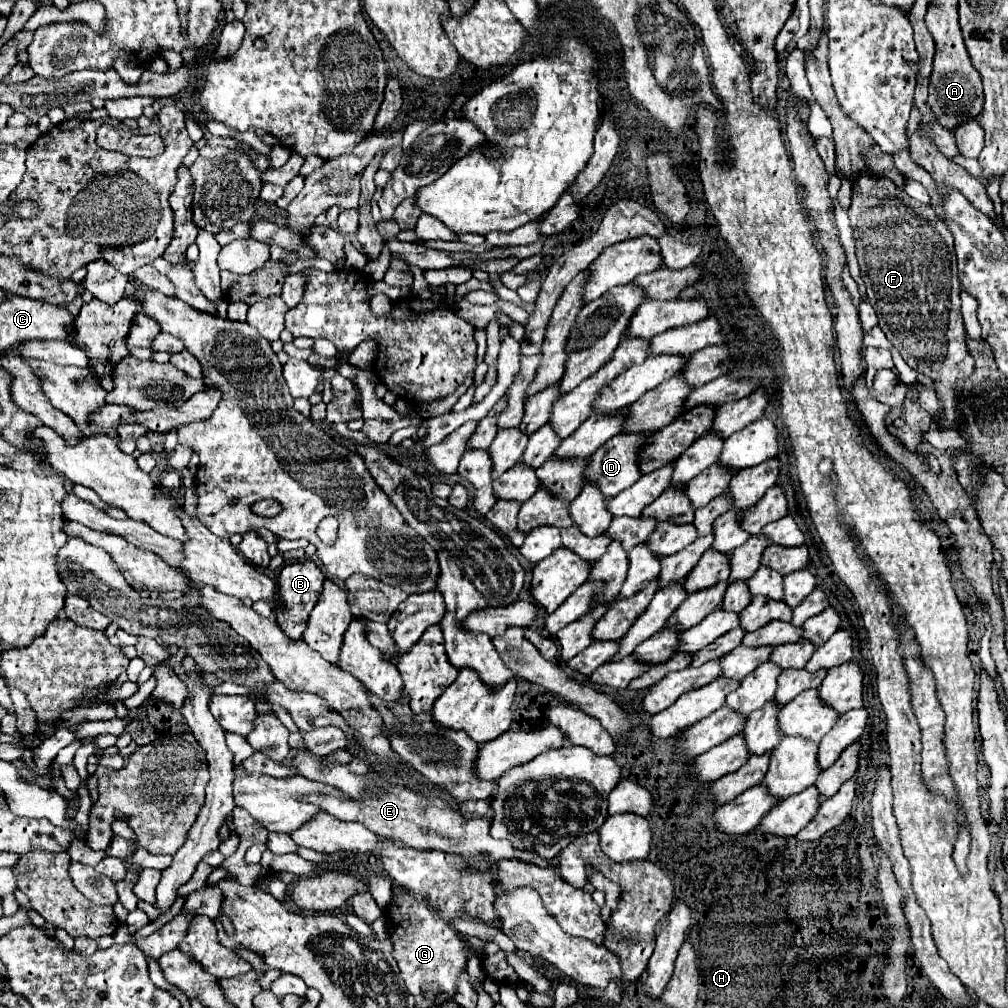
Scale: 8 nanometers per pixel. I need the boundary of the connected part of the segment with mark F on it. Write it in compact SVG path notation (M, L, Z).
M859 176L857 182L853 182L849 218L857 240L861 278L867 286L869 302L875 314L879 316L879 326L883 328L887 340L901 352L903 360L913 370L919 370L921 374L927 374L933 380L935 392L945 408L945 420L941 420L939 426L959 430L963 424L957 412L957 392L961 392L961 384L973 374L975 364L965 344L965 328L959 310L961 286L957 274L953 236L949 228L943 222L939 222L931 206L925 206L909 198L891 180L877 180L873 176Z

